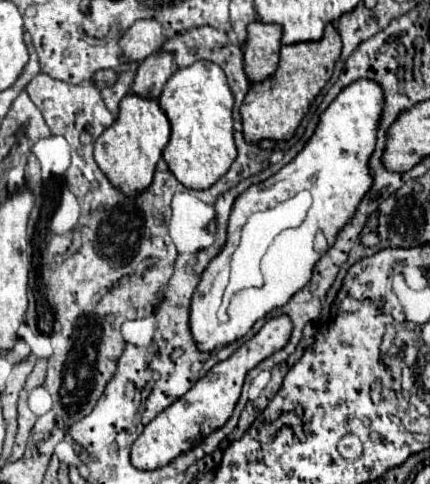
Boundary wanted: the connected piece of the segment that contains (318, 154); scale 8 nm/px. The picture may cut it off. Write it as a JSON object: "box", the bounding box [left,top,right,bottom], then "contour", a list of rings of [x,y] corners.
{"box":[191,79,383,351],"contour":[[[359,79],[355,83],[351,83],[349,87],[345,87],[337,97],[335,101],[323,111],[321,119],[319,119],[319,125],[313,133],[313,137],[307,141],[307,145],[303,147],[301,153],[297,153],[297,157],[287,163],[281,171],[277,171],[273,177],[269,177],[267,181],[259,183],[259,185],[251,185],[247,191],[243,191],[233,209],[231,209],[231,217],[229,217],[229,229],[227,229],[227,241],[239,241],[239,227],[243,227],[243,223],[249,221],[249,217],[255,213],[255,211],[267,211],[267,209],[273,209],[277,207],[279,203],[295,197],[297,193],[301,193],[303,189],[307,189],[311,195],[313,195],[313,205],[311,205],[311,211],[303,223],[303,227],[299,227],[299,231],[295,231],[295,255],[293,255],[293,265],[279,265],[275,267],[275,271],[271,271],[271,279],[267,279],[267,283],[263,285],[263,289],[259,289],[259,303],[257,303],[257,309],[251,311],[251,319],[235,319],[235,321],[225,321],[225,323],[207,323],[207,321],[197,321],[197,323],[191,323],[191,333],[193,333],[193,339],[197,341],[197,347],[201,351],[215,351],[219,345],[229,345],[233,343],[235,339],[243,337],[257,319],[265,317],[269,311],[277,309],[277,307],[283,307],[299,289],[303,289],[309,281],[311,281],[311,275],[313,275],[313,269],[315,269],[315,263],[321,259],[321,253],[315,251],[313,247],[313,239],[315,239],[315,233],[321,229],[321,223],[323,223],[323,229],[335,229],[335,227],[343,227],[347,225],[347,221],[351,221],[355,217],[355,211],[359,209],[359,203],[363,201],[363,195],[367,195],[367,191],[371,189],[371,169],[367,167],[369,159],[371,159],[371,151],[375,151],[375,143],[377,143],[377,129],[379,129],[379,115],[383,115],[383,89],[379,87],[379,83],[371,81],[371,79]]]}

